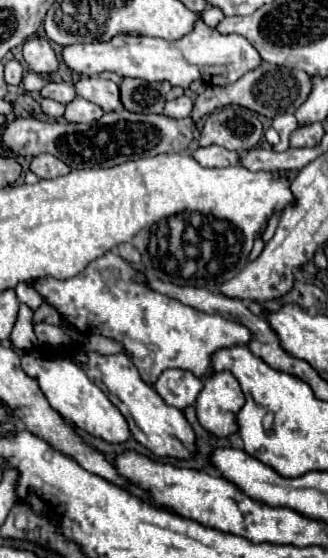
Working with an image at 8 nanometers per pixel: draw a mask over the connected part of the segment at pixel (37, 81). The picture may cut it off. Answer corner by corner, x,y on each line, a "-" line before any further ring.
29,71
23,78
24,89
27,92
40,91
46,84
51,81
51,77
41,76
33,71

